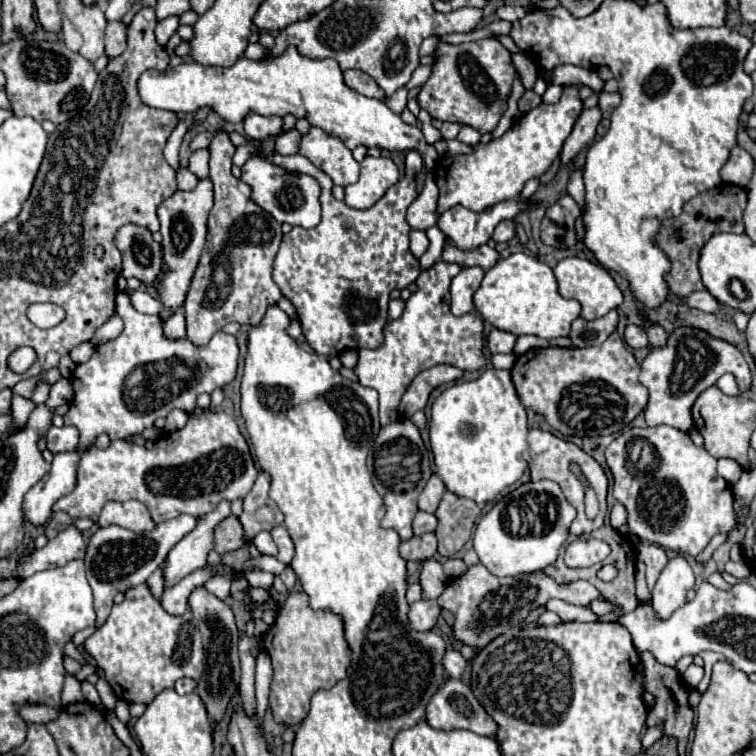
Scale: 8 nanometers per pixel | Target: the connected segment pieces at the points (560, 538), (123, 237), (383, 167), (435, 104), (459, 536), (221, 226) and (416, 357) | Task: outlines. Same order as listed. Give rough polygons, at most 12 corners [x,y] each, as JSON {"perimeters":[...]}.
{"perimeters":[[[559,486],[542,536],[512,536],[500,500],[482,516],[474,550],[494,576],[544,570],[568,538],[576,510]],[[122,226],[124,278],[146,286],[162,274],[162,248],[146,228]],[[366,156],[360,180],[346,186],[344,202],[370,208],[398,182],[390,156]],[[496,38],[440,40],[416,96],[436,120],[498,126],[516,70]],[[446,492],[436,510],[438,552],[454,556],[480,516],[474,500]],[[210,142],[214,208],[184,308],[188,340],[256,326],[282,292],[280,224]],[[438,260],[354,372],[380,394],[380,424],[416,374],[478,370],[482,319],[448,306],[462,268]]]}

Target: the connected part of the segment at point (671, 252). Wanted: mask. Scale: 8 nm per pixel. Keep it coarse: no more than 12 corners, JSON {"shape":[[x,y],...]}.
{"shape":[[722,184],[660,222],[666,282],[702,290],[698,258],[720,232],[742,234],[746,190]]}

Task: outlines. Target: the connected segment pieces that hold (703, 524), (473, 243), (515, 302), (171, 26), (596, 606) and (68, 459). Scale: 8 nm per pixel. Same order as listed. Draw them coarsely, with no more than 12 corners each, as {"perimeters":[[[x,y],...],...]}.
{"perimeters":[[[642,412],[606,448],[640,540],[698,556],[736,528],[732,488]],[[498,202],[484,212],[452,206],[438,228],[460,250],[492,238],[500,220],[512,220],[528,204]],[[500,258],[474,294],[498,330],[560,338],[580,302],[550,266]],[[176,16],[160,20],[156,40],[164,46],[178,28]],[[598,598],[590,604],[596,614],[616,612],[618,606],[614,602],[606,602]],[[78,450],[54,456],[50,472],[22,502],[42,526],[52,504],[74,488]]]}

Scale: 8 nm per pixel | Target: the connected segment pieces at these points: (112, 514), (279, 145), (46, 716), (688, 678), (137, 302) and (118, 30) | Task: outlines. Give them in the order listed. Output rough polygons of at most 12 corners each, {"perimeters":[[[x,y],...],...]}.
{"perimeters":[[[138,500],[108,502],[98,526],[120,524],[132,532],[156,522]],[[288,130],[276,138],[274,148],[280,154],[298,150],[300,132]],[[20,706],[26,722],[46,724],[56,718],[52,706]],[[690,664],[682,674],[688,688],[696,688],[704,670]],[[130,292],[132,306],[142,314],[162,314],[162,302],[148,292]],[[126,24],[106,26],[106,56],[116,58],[126,50]]]}

